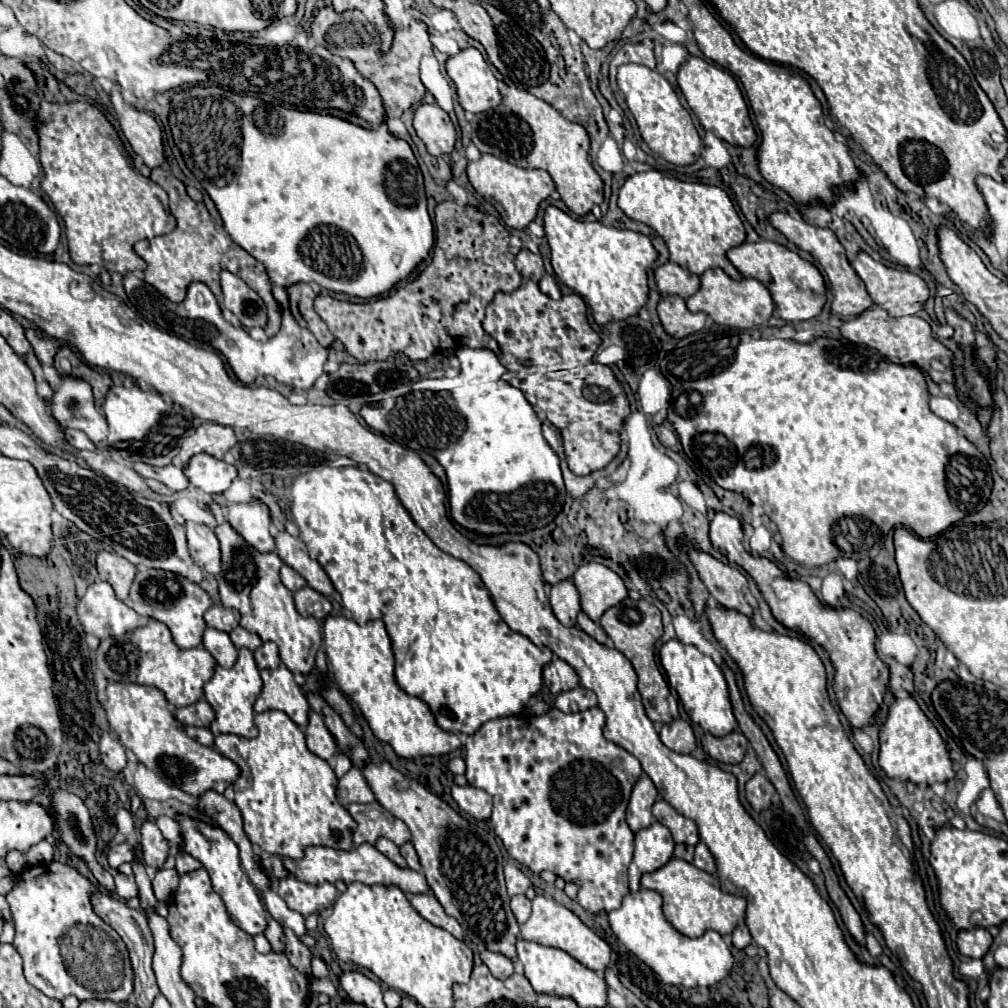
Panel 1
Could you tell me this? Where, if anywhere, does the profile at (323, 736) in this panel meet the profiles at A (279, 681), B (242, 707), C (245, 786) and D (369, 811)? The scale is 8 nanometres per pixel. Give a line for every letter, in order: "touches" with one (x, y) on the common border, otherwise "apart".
A: touches (308, 719)
B: apart
C: touches (312, 751)
D: apart

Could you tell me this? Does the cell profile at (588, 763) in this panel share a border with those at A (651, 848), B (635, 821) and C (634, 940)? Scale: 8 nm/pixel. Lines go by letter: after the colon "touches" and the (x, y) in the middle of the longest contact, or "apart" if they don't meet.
A: touches (630, 863)
B: touches (627, 806)
C: touches (620, 902)

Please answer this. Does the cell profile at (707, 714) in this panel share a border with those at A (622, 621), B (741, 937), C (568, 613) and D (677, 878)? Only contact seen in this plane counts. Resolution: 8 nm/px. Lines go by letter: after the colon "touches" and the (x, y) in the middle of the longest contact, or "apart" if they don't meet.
A: touches (672, 691)
B: apart
C: apart
D: apart

